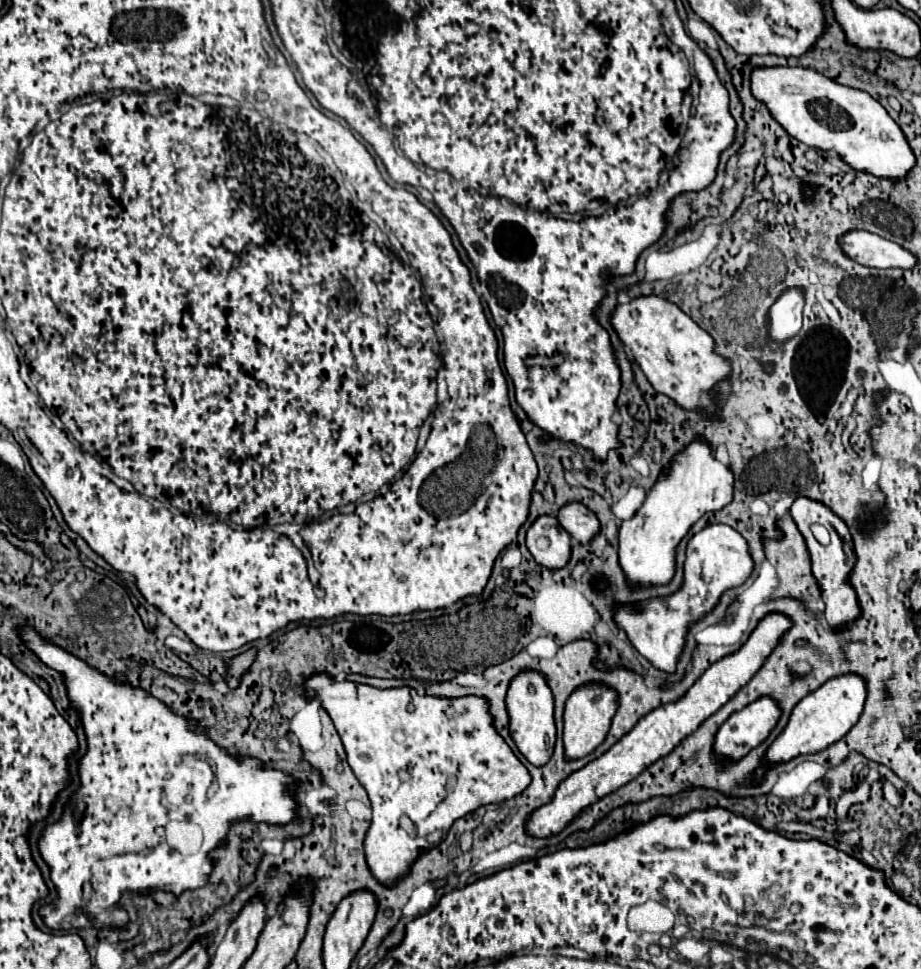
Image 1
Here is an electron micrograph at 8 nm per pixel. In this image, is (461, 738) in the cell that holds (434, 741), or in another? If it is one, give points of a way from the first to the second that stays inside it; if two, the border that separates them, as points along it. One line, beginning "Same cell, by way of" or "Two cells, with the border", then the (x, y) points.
Same cell, by way of (457, 740)

